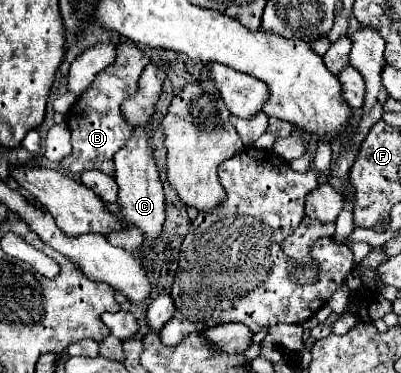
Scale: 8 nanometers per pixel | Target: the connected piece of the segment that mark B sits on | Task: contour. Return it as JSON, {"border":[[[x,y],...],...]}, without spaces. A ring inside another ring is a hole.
{"border":[[[121,43],[117,47],[117,61],[97,73],[93,83],[77,97],[77,103],[67,113],[67,127],[71,131],[71,145],[73,153],[61,161],[61,167],[71,173],[79,175],[87,169],[97,169],[105,175],[115,175],[113,155],[127,145],[133,135],[131,125],[121,115],[121,103],[137,93],[137,81],[143,67],[149,63],[149,57],[143,55],[133,43]]]}

